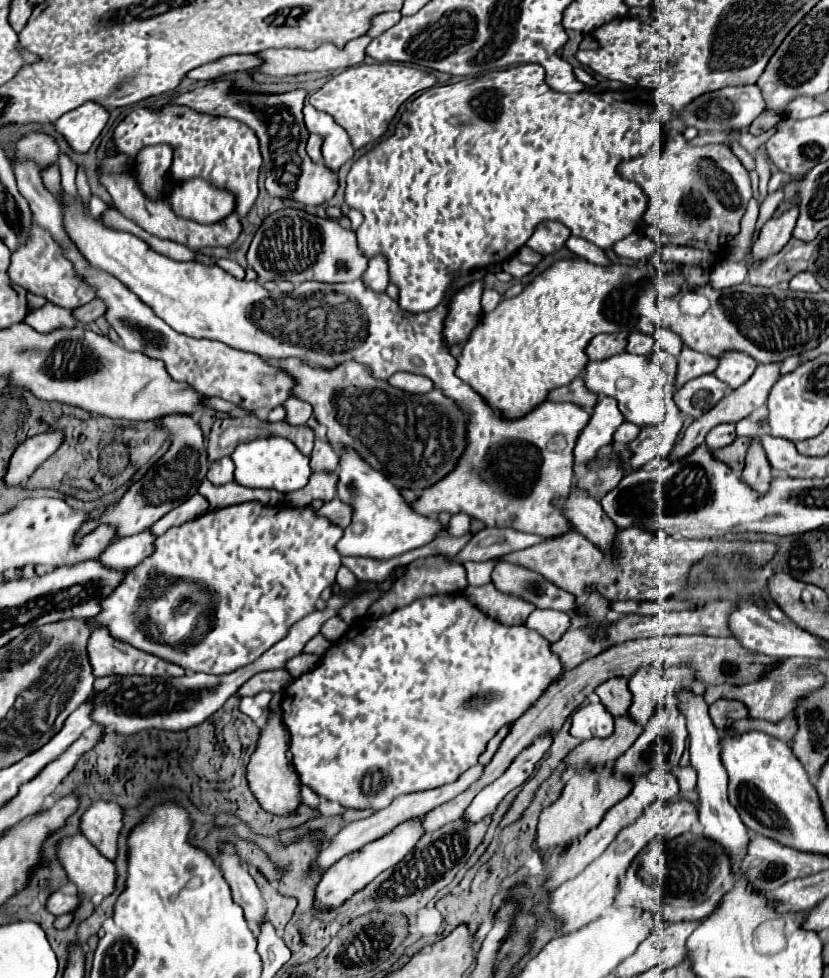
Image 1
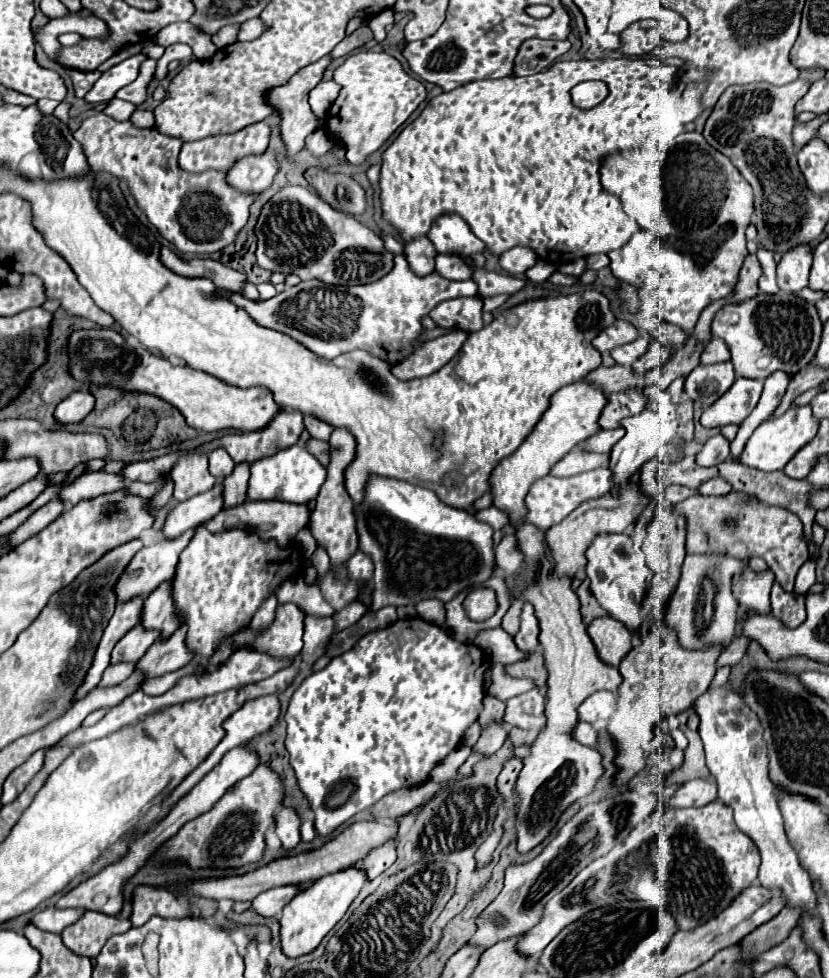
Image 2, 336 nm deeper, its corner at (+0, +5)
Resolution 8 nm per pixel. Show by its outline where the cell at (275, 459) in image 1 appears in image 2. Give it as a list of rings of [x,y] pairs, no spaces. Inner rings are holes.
[[[299,444],[277,450],[273,456],[259,458],[251,464],[251,478],[249,478],[249,500],[283,500],[305,504],[313,500],[325,482],[325,468]]]

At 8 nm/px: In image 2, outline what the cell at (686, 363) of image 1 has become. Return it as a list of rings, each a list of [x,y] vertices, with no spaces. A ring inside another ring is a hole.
[[[711,338],[711,342],[705,346],[701,354],[701,364],[717,364],[717,362],[727,362],[729,360],[729,348],[723,340]]]

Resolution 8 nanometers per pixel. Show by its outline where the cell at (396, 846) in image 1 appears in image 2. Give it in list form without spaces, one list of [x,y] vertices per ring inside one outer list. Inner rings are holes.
[[[345,868],[341,872],[323,876],[321,880],[315,880],[307,890],[299,892],[285,908],[281,914],[281,946],[285,956],[297,958],[303,954],[309,954],[315,950],[325,934],[345,916],[347,908],[351,902],[357,898],[361,888],[365,886],[367,874],[359,868]]]

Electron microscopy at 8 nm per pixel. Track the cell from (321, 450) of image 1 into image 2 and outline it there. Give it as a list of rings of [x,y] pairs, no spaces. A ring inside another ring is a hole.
[[[305,416],[305,428],[309,430],[311,438],[325,440],[325,442],[331,438],[331,432],[333,432],[333,428],[329,428],[329,424],[317,420],[315,416]]]

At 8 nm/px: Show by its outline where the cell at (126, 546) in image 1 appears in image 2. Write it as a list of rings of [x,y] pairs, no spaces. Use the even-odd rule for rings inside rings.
[[[215,484],[209,492],[199,494],[195,498],[189,498],[185,502],[179,502],[177,508],[173,508],[163,524],[165,538],[173,540],[181,536],[187,530],[193,530],[195,526],[211,520],[217,512],[223,508],[223,494],[221,484]]]

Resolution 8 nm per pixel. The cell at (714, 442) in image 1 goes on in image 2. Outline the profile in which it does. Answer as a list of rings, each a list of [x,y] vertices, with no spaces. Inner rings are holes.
[[[723,434],[713,436],[711,440],[707,440],[701,448],[701,452],[697,454],[697,464],[699,466],[717,466],[721,462],[725,462],[729,458],[729,440]]]

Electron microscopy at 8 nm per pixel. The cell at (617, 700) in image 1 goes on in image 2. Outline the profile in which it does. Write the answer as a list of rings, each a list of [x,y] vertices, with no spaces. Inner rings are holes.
[[[609,616],[593,620],[587,632],[597,648],[599,658],[609,666],[619,666],[633,648],[633,634],[621,622]]]

